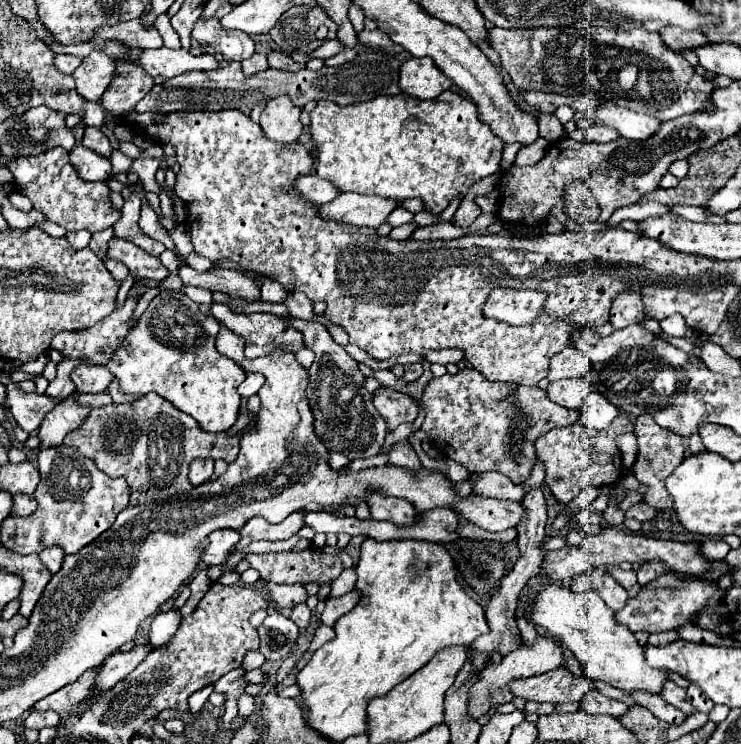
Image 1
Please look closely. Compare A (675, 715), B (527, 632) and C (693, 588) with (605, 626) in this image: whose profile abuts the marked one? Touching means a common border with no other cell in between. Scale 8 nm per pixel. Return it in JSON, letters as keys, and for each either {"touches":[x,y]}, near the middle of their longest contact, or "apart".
{"A":{"touches":[644,690]},"B":{"touches":[530,621]},"C":{"touches":[622,625]}}

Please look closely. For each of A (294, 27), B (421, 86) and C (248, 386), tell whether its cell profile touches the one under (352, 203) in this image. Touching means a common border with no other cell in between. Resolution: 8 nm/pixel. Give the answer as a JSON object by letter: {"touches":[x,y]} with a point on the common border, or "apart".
{"A":"apart","B":"apart","C":"apart"}

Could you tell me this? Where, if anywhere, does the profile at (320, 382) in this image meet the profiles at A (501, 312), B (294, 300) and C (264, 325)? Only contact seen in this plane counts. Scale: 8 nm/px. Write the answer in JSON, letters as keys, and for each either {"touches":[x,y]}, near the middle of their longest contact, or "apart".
{"A":"apart","B":{"touches":[302,318]},"C":{"touches":[294,328]}}

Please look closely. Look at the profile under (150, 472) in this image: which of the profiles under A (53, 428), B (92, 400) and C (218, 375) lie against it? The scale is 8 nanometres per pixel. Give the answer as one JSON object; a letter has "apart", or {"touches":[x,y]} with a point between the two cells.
{"A":{"touches":[76,427]},"B":{"touches":[101,406]},"C":{"touches":[184,412]}}

